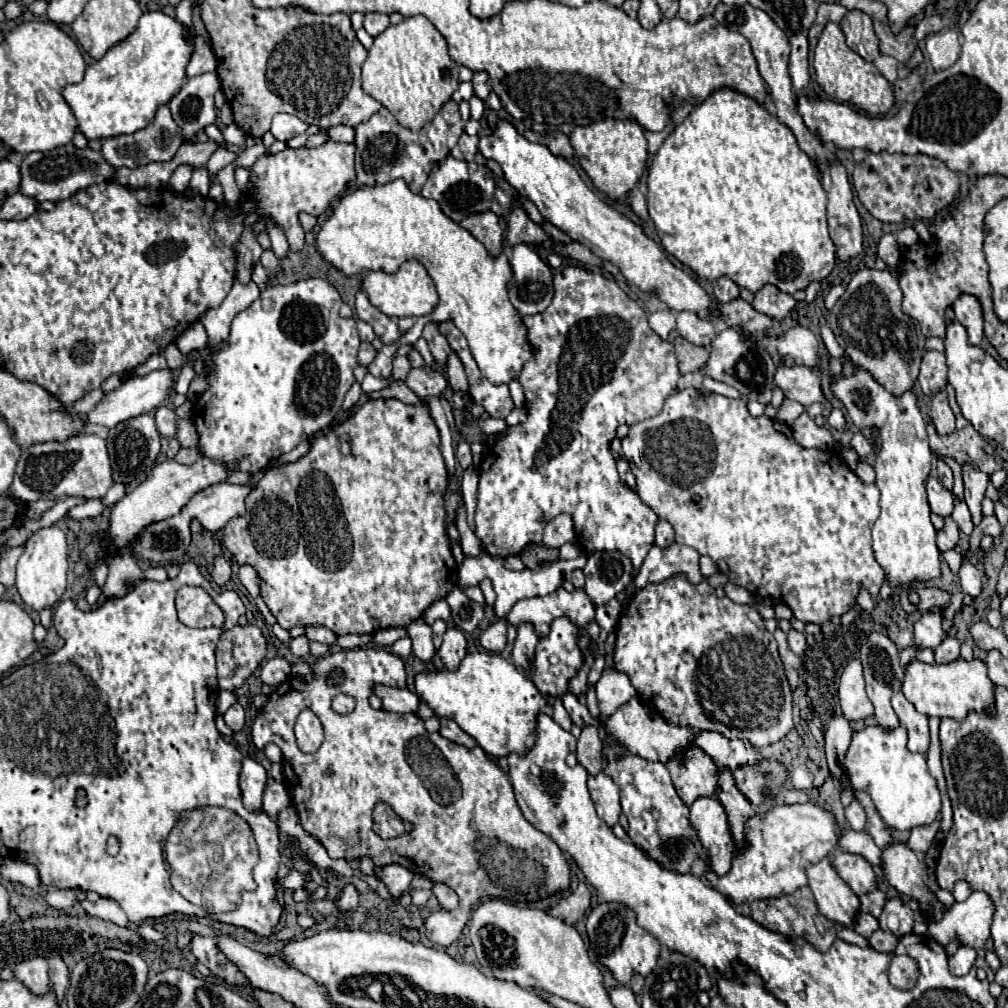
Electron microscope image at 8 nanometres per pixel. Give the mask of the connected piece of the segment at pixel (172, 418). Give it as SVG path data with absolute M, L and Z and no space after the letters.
M159 407L157 413L155 413L155 423L157 423L159 433L165 439L169 439L169 451L167 451L167 455L175 457L177 451L181 449L181 445L177 441L177 415L175 415L175 411L167 409L167 407Z

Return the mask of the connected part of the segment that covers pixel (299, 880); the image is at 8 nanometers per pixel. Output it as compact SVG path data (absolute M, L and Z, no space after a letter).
M291 869L285 877L277 879L275 883L279 883L285 891L297 891L297 889L303 887L303 875L297 869Z

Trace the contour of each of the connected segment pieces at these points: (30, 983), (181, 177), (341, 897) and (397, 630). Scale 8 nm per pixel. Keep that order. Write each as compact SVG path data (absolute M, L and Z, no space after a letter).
M35 957L29 961L23 961L15 965L15 977L33 993L33 995L45 995L49 987L49 975L47 975L47 961L43 957Z
M177 168L171 179L169 180L170 185L174 188L176 192L182 193L185 190L185 187L188 185L188 182L191 179L192 171Z
M353 885L345 887L345 889L337 895L335 905L337 905L337 909L339 909L341 913L351 913L351 911L355 911L357 905L359 905L359 893L357 893L357 889L355 889Z
M387 627L387 629L379 629L375 633L375 643L377 645L393 645L397 639L401 637L407 637L407 631L405 627Z

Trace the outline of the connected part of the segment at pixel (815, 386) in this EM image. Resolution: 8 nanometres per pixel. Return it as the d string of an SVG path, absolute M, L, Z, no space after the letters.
M779 363L775 373L775 385L783 389L787 399L793 399L803 407L809 407L811 403L825 403L821 379L809 367L785 367Z

